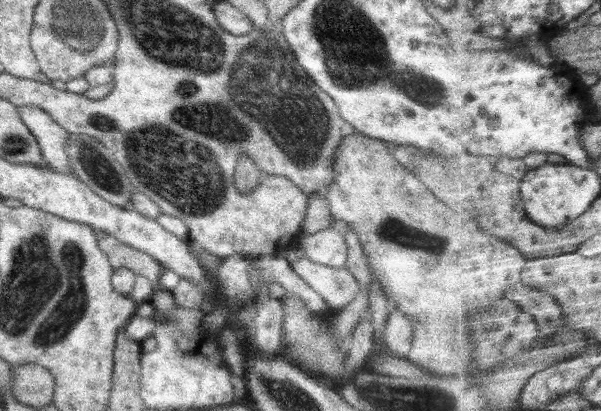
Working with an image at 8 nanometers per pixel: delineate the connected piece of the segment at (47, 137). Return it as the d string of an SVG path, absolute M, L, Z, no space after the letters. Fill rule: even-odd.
M37 106L18 108L22 122L29 128L40 147L45 165L56 172L74 175L67 153L69 134L65 128L56 124L47 112Z

